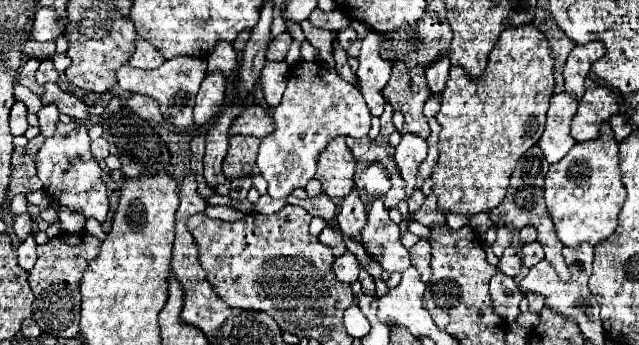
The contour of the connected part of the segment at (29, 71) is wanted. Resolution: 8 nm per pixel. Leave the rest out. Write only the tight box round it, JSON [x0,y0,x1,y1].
[19,58,43,96]

